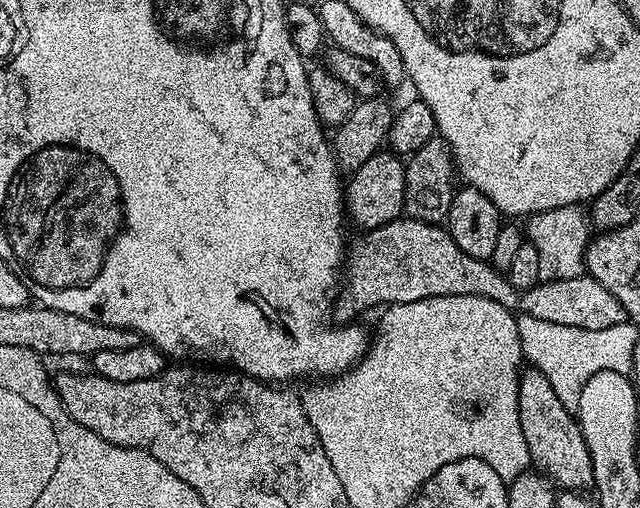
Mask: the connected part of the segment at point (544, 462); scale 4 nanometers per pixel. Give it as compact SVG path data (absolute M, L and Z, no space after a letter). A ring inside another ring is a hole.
M523 367L519 375L518 409L520 430L524 430L524 442L528 442L533 467L559 489L589 489L594 482L592 460L590 451L586 449L577 415L566 408L564 402L560 402L560 398L556 398L552 382L548 382L548 378L544 378L544 374L538 368Z

